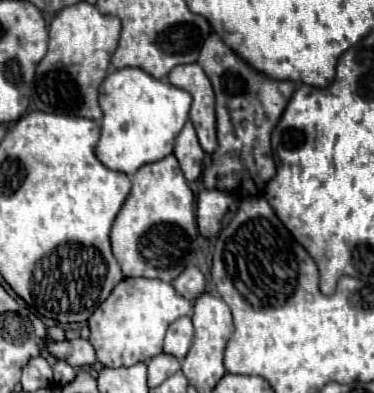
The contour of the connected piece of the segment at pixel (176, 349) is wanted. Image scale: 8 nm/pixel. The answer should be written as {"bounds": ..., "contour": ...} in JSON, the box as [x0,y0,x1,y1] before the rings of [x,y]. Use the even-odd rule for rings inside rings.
{"bounds":[163,316,193,360],"contour":[[[185,316],[181,320],[175,320],[165,336],[165,344],[163,344],[163,352],[169,356],[175,356],[177,360],[183,360],[189,346],[193,340],[193,324],[191,318]]]}

